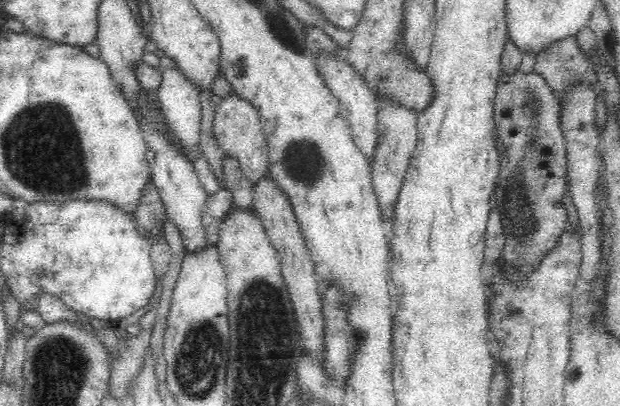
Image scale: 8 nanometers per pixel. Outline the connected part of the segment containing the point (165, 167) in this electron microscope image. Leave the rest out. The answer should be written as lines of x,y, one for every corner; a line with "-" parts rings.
138,120
138,122
144,134
144,140
148,144
148,149
154,152
155,159
150,165
152,169
151,180
163,200
166,216
179,229
184,251
191,254
207,252
209,243
202,224
202,209
207,194
198,178
194,165
185,156
181,156
175,148
171,148
169,143
166,143
165,136
158,135
157,128
151,128
149,124
141,123
141,120

